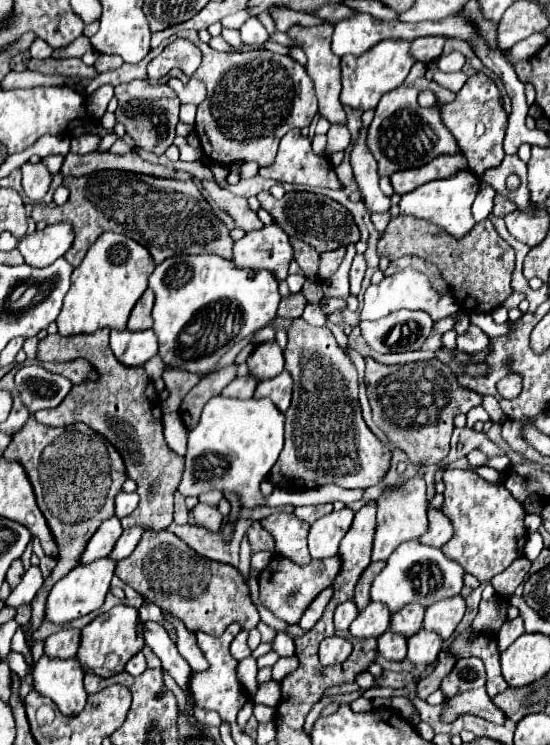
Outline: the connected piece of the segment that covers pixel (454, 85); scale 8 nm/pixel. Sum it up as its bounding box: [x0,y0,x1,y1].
[428,62,468,92]

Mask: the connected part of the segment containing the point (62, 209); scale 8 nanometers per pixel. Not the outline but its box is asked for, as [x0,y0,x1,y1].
[30,170,232,266]

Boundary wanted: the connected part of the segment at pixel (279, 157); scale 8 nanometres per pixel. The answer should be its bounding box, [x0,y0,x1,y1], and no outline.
[258,130,342,190]

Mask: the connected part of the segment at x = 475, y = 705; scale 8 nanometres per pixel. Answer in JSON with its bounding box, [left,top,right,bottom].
[444,688,508,724]

